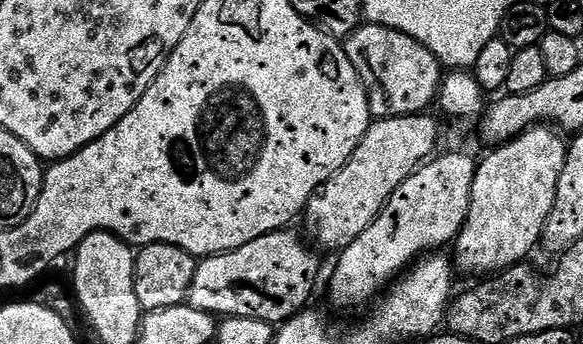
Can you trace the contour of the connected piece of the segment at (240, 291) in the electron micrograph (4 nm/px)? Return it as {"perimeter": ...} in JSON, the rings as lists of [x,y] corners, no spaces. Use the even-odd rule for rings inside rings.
{"perimeter":[[[289,228],[277,229],[275,233],[252,239],[252,243],[244,243],[244,247],[239,249],[219,253],[217,257],[201,258],[196,267],[196,275],[192,275],[188,304],[222,319],[243,317],[271,323],[285,323],[302,312],[311,304],[310,296],[313,295],[314,284],[318,281],[318,257],[309,244],[302,245],[301,239],[290,232]]]}

